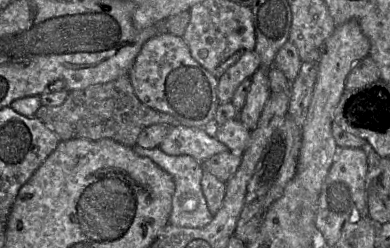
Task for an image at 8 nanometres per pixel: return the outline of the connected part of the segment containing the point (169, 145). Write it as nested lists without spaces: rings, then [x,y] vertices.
[[[173,125],[159,147],[144,148],[136,144],[132,148],[138,155],[148,157],[160,168],[169,173],[174,181],[172,209],[169,224],[180,227],[200,228],[209,224],[211,215],[201,188],[202,163],[215,154],[228,151],[228,147],[214,137],[214,131],[206,128]]]

